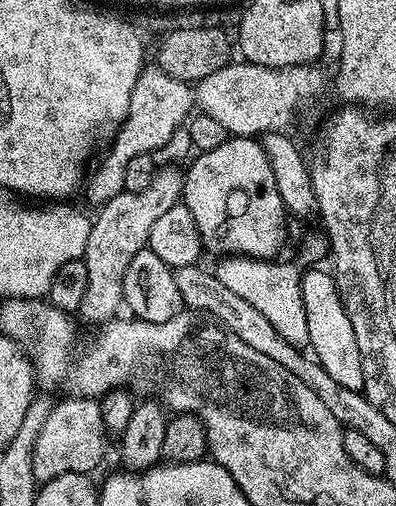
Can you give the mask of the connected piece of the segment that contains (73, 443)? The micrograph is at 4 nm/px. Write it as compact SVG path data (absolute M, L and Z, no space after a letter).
M66 397L60 403L52 406L49 417L45 419L45 425L37 433L37 441L33 445L33 477L36 484L42 485L53 481L53 477L61 477L61 473L81 473L82 475L94 472L94 467L103 459L107 451L107 438L109 432L103 426L103 409L95 399L82 397Z

